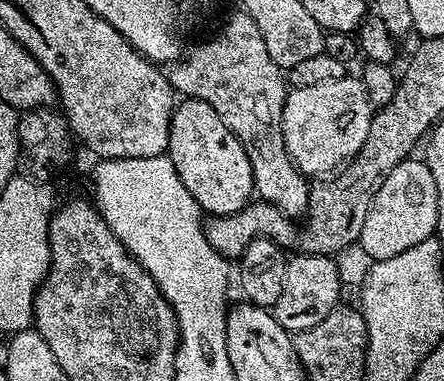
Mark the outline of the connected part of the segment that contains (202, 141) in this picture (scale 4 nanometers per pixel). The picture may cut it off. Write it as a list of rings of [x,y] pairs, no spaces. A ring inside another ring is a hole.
[[[184,99],[172,112],[170,139],[166,156],[174,163],[178,179],[186,183],[186,191],[194,195],[205,214],[221,217],[239,213],[253,200],[254,175],[250,159],[240,140],[226,127],[226,123],[210,107],[210,103],[195,99]]]

